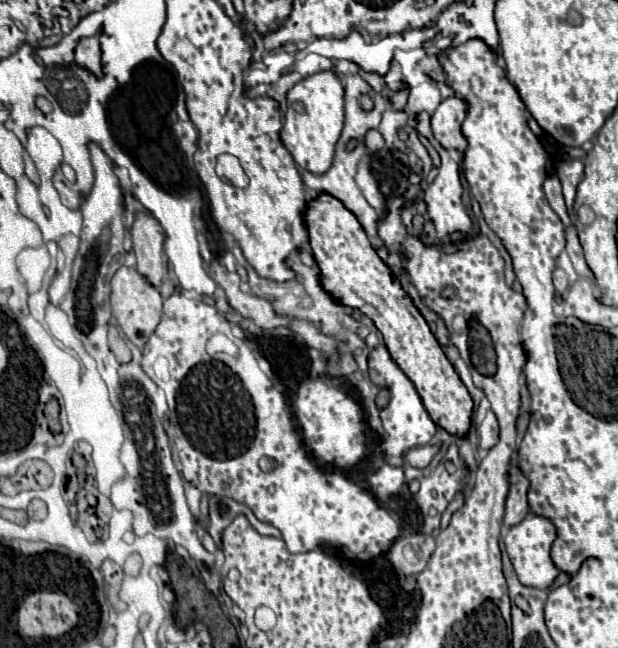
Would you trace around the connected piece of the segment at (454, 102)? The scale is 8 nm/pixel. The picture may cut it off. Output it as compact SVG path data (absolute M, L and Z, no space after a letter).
M451 96L445 98L437 110L431 116L431 130L435 140L443 146L443 148L455 148L459 152L463 152L467 148L467 140L461 134L461 122L465 118L467 106L461 98Z

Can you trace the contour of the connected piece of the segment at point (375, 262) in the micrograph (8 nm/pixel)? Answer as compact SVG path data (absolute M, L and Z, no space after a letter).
M325 192L307 204L303 218L325 292L329 292L339 304L361 310L373 320L383 334L391 358L415 384L433 422L445 428L449 434L465 436L471 426L473 400L443 354L437 338L431 334L427 322L401 288L399 278L369 244L357 218L337 198Z

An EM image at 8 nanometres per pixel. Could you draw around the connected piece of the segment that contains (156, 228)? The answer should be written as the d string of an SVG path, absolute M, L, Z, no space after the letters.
M137 212L131 226L133 250L137 254L137 270L155 286L161 284L165 272L163 260L163 228L149 212Z

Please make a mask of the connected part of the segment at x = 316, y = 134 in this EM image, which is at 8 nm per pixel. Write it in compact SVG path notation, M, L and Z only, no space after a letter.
M333 70L315 72L287 92L287 112L281 140L301 170L309 170L313 174L323 174L329 170L335 144L343 130L343 94L343 84Z

